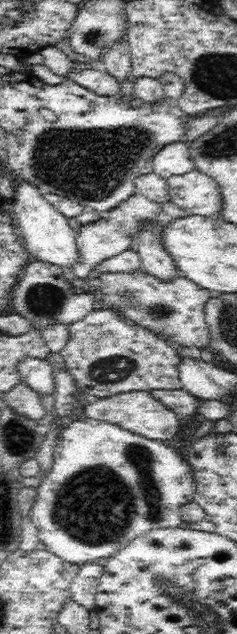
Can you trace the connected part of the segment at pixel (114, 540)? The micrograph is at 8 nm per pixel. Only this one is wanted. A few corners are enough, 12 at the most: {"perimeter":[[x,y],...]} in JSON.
{"perimeter":[[75,420],[29,512],[75,565],[181,524],[187,460]]}

